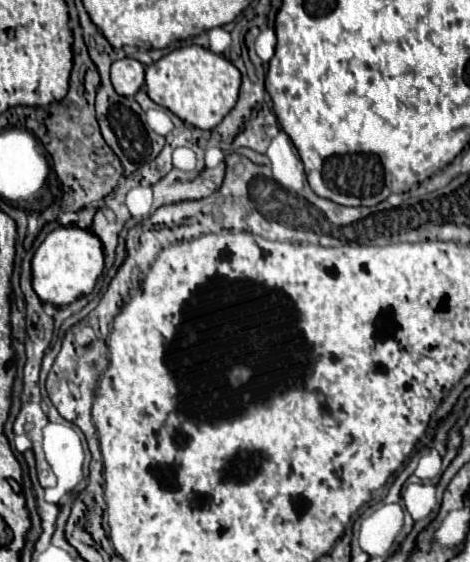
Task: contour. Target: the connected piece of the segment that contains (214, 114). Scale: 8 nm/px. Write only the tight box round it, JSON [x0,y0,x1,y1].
[146,44,242,130]

